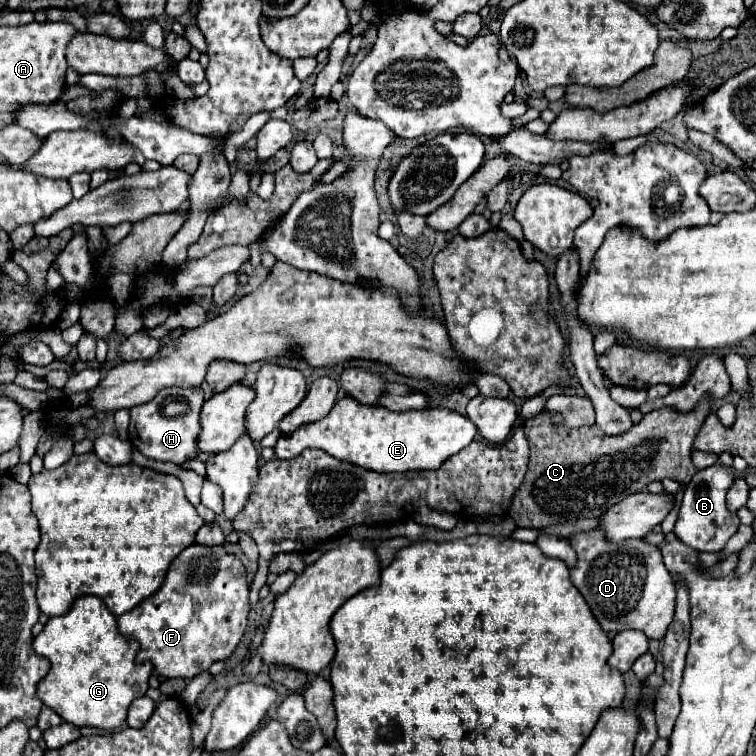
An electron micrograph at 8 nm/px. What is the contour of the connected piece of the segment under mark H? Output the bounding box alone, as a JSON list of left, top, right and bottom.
[130,389,204,465]

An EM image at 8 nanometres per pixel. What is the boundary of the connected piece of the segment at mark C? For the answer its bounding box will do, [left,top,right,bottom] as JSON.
[510,397,712,529]

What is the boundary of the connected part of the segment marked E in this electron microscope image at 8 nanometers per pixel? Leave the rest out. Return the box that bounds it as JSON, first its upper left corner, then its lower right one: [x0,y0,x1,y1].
[276,397,478,473]

